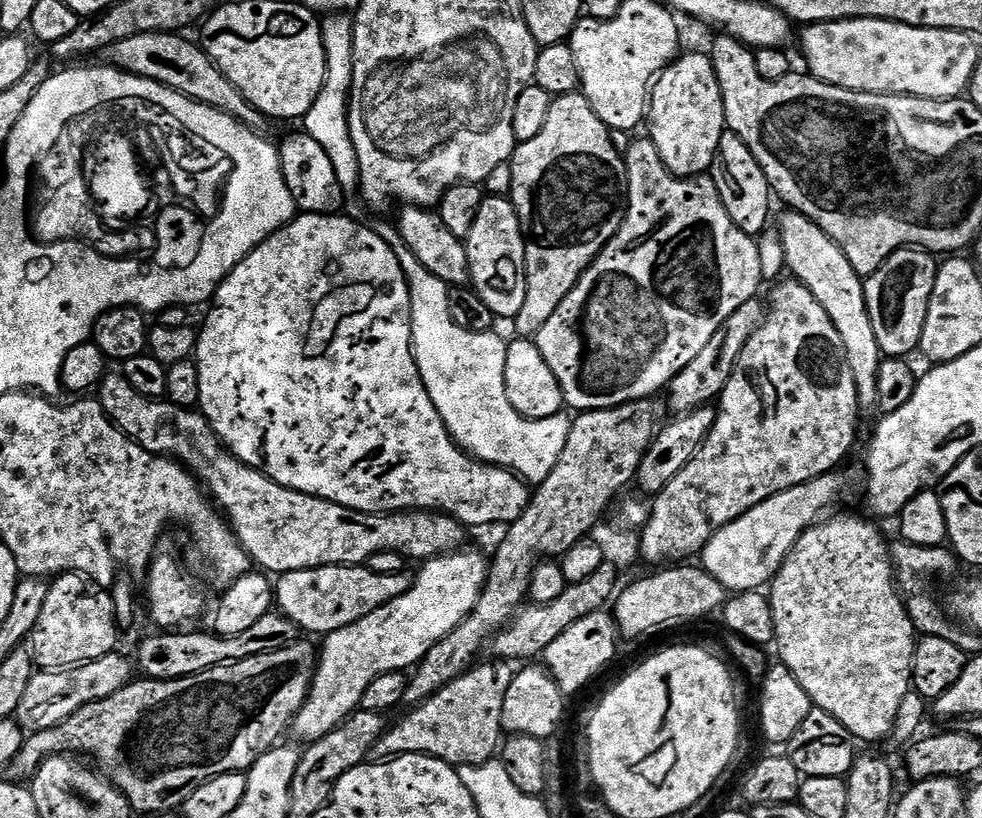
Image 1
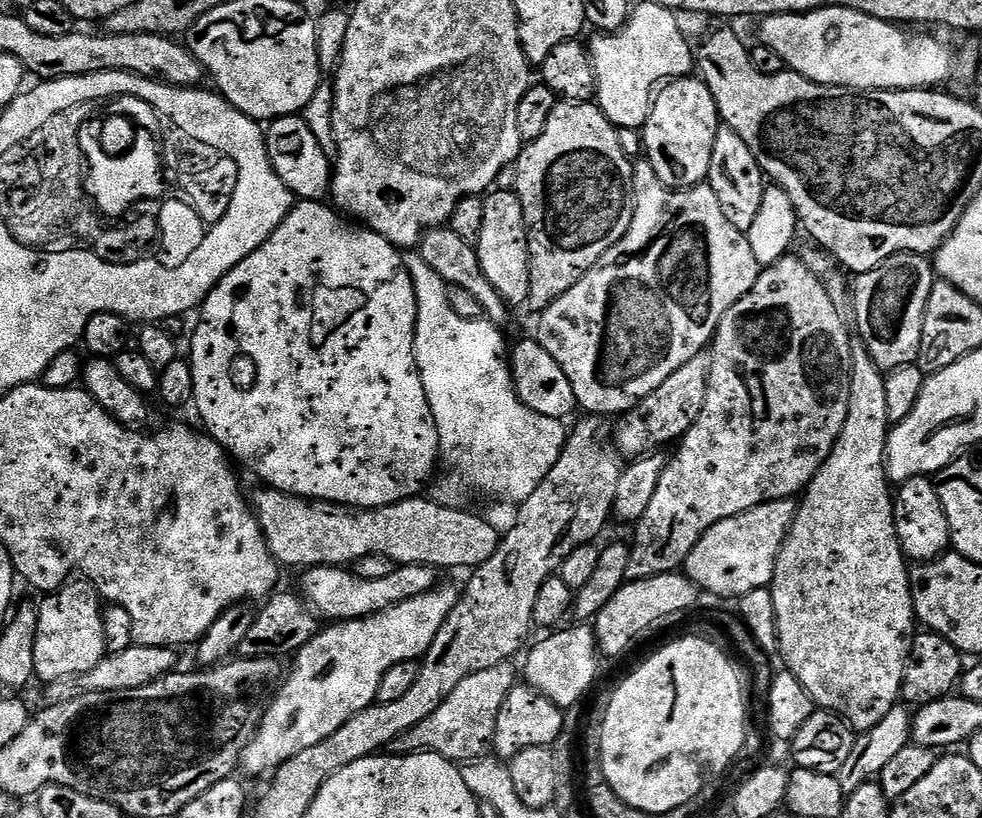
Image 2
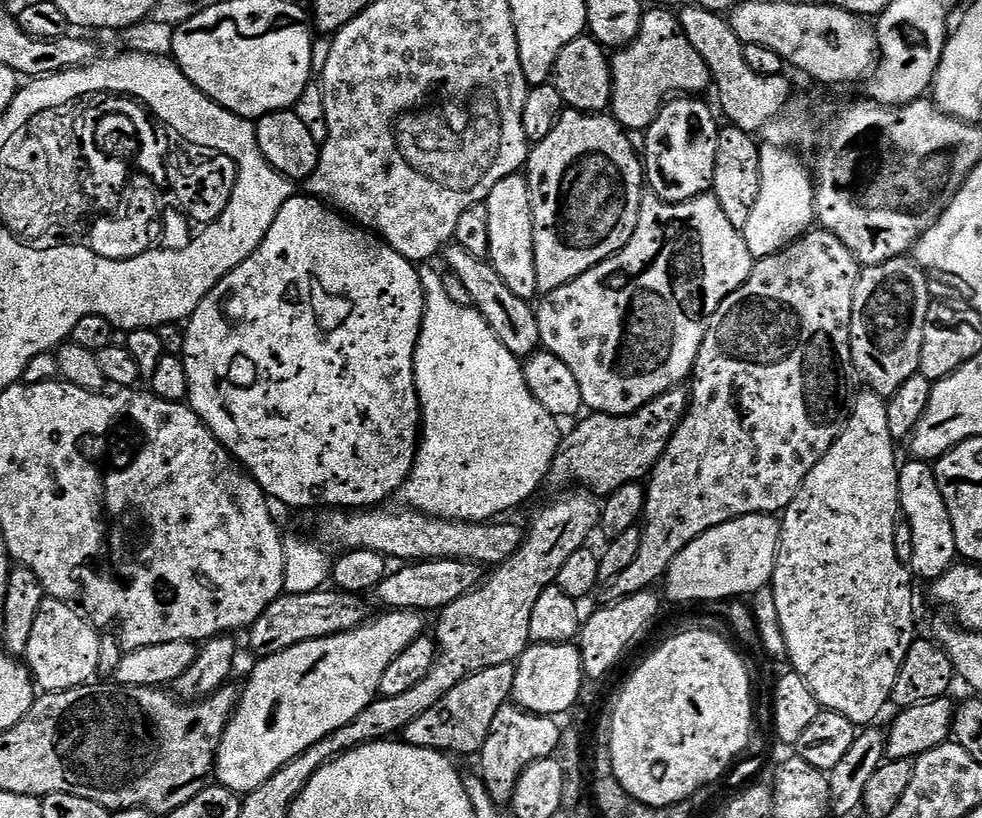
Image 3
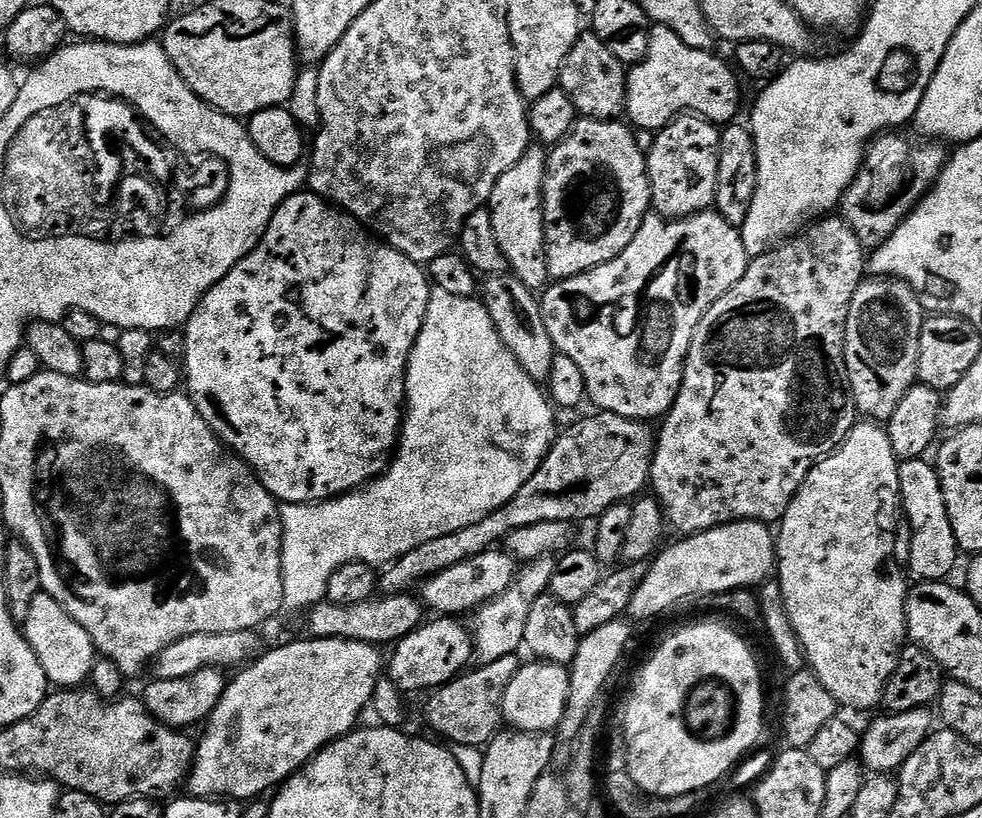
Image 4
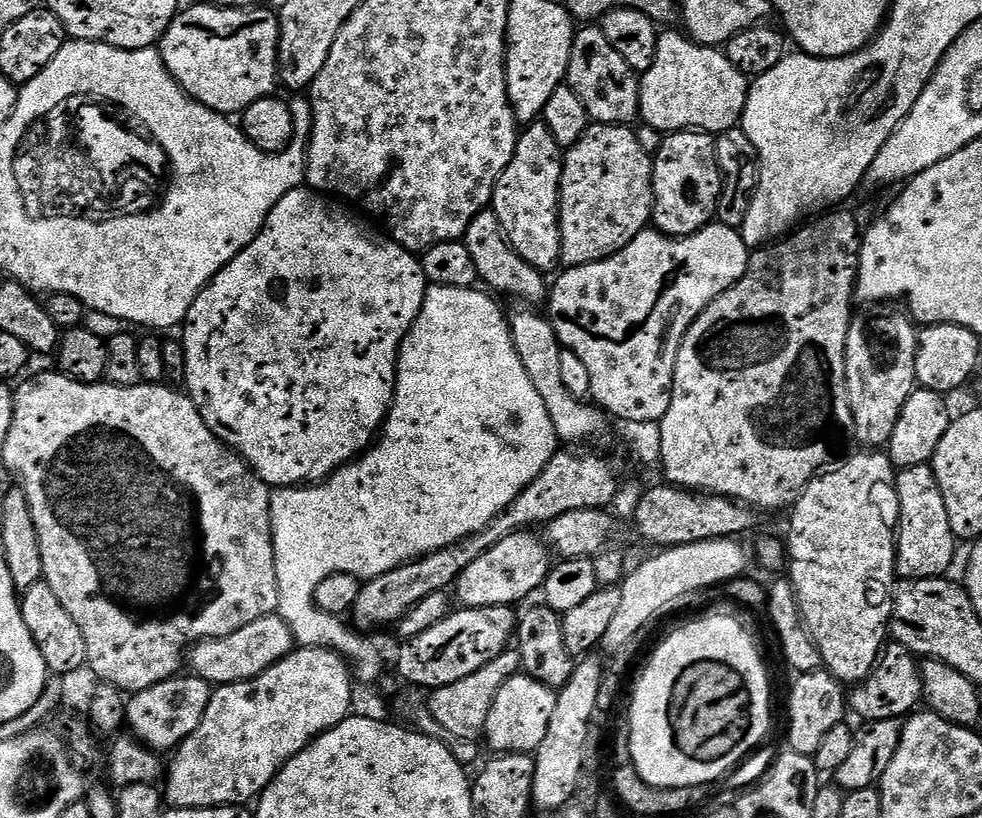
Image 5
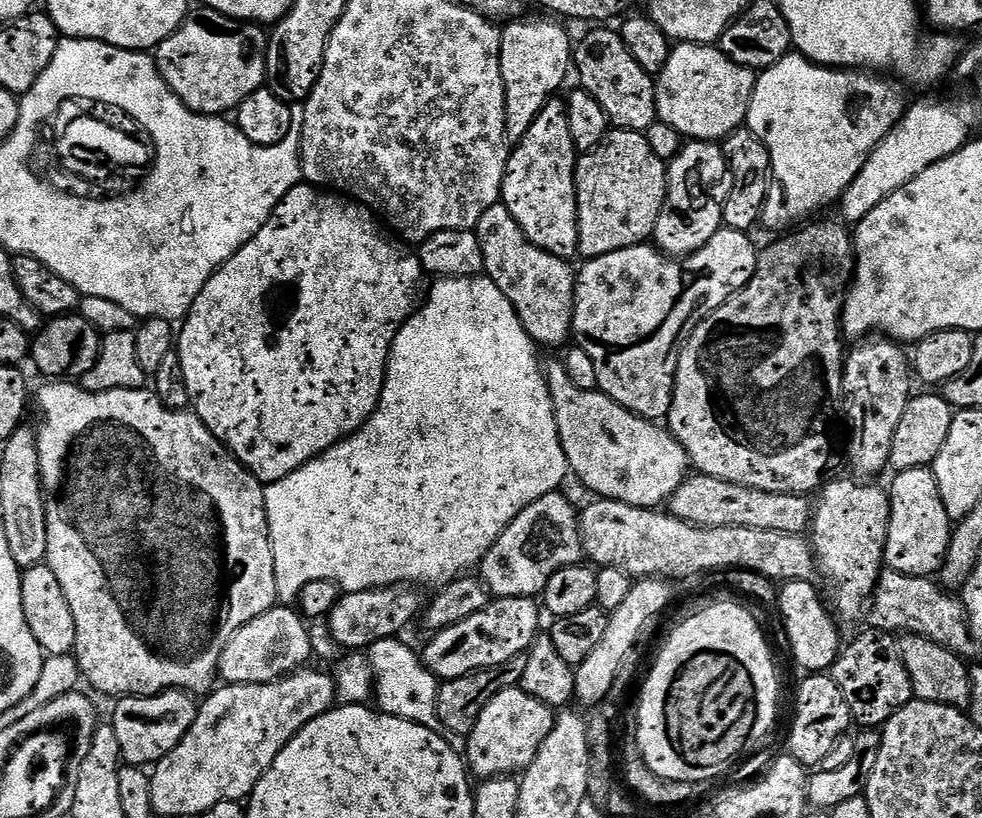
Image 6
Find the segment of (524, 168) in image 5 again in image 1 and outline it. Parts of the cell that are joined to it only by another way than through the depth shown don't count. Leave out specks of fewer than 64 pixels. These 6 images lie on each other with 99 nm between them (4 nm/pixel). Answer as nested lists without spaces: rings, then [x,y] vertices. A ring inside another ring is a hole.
[[[485,195],[478,206],[478,218],[474,218],[474,226],[470,226],[464,249],[468,255],[470,284],[478,298],[482,298],[501,321],[515,321],[518,310],[522,310],[522,302],[526,302],[526,250],[524,230],[508,196]]]

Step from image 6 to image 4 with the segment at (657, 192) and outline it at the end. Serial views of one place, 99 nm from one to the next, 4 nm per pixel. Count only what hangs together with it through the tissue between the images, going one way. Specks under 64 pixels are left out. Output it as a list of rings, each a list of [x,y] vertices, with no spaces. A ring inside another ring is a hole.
[[[577,119],[568,137],[548,152],[544,179],[544,253],[549,277],[553,281],[574,278],[618,258],[634,242],[634,234],[638,234],[651,208],[648,157],[638,146],[635,131],[627,123],[615,120]]]

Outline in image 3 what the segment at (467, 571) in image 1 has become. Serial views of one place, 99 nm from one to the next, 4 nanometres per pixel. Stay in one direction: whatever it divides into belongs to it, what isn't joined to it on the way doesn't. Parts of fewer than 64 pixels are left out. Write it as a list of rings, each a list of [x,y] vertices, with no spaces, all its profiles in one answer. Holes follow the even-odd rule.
[[[385,611],[384,616],[369,619],[368,623],[342,634],[334,634],[330,638],[318,638],[310,642],[302,642],[298,646],[290,646],[290,650],[282,650],[273,656],[257,659],[252,673],[248,676],[248,685],[239,693],[236,711],[228,720],[223,738],[216,751],[214,780],[221,788],[228,788],[237,794],[247,794],[258,790],[266,778],[274,778],[286,762],[294,762],[298,754],[310,750],[314,742],[322,742],[326,734],[334,734],[334,730],[342,730],[346,722],[354,722],[366,706],[380,696],[382,674],[410,642],[425,631],[425,617],[419,612]]]

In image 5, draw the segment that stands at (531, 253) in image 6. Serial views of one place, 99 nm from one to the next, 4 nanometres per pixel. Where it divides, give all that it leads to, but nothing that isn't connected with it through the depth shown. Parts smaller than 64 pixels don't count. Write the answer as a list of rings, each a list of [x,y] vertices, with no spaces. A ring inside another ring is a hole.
[[[485,210],[476,215],[474,222],[470,222],[463,241],[466,250],[470,250],[470,258],[474,258],[477,277],[483,283],[485,280],[493,293],[505,292],[508,296],[517,296],[520,299],[517,301],[528,306],[540,306],[545,303],[550,291],[549,281],[544,281],[547,280],[545,273],[530,266],[530,262],[526,262],[513,248],[509,248],[508,239],[504,237],[498,218],[492,211]]]

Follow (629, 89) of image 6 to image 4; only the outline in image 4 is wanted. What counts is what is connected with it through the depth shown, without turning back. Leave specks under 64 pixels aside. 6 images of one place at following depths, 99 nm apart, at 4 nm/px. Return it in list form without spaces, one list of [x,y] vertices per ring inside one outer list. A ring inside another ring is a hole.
[[[591,30],[581,31],[578,42],[566,54],[566,62],[560,71],[559,88],[574,102],[577,113],[590,120],[619,121],[628,107],[629,69],[614,54],[610,54],[606,42]]]

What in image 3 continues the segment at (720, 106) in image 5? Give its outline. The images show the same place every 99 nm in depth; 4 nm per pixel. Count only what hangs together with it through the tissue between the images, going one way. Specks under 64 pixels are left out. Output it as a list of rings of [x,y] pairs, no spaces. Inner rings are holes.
[[[649,7],[644,13],[642,30],[628,47],[619,49],[612,61],[611,115],[621,128],[647,129],[659,114],[666,98],[673,94],[704,94],[712,84],[706,62],[680,29],[679,19],[669,9]]]

